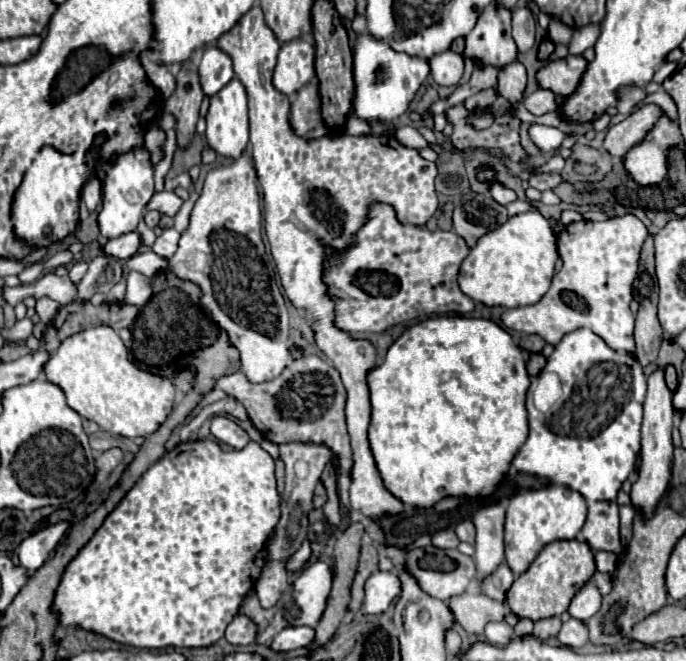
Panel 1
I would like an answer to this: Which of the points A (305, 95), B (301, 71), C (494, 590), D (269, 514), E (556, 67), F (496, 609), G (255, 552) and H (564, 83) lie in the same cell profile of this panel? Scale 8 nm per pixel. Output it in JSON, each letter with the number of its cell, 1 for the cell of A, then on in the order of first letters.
{"A":1,"B":2,"C":3,"D":4,"E":5,"F":6,"G":4,"H":5}

